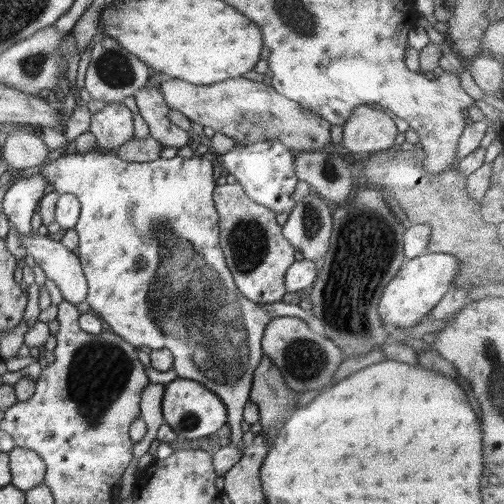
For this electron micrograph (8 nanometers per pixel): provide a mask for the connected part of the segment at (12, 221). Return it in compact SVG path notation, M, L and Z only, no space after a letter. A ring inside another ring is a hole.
M37 173L26 179L18 179L6 191L1 213L6 214L10 226L17 228L21 234L31 236L34 233L31 218L37 211L47 185L47 180Z

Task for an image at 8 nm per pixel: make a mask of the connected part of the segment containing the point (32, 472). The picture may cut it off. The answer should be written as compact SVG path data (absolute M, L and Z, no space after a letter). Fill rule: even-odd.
M15 446L8 456L12 472L11 484L18 490L27 491L43 483L46 464L38 453Z

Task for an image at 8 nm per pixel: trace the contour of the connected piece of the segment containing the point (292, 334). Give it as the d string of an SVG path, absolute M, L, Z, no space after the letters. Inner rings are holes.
M296 317L273 318L266 325L261 348L263 355L270 358L286 384L298 395L330 386L335 372L345 359L332 340L314 332L306 322Z

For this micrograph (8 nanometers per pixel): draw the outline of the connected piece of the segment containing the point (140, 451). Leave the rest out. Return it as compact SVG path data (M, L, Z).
M148 383L142 391L139 415L147 424L146 434L133 446L134 463L148 452L150 443L158 438L160 426L165 423L161 403L166 384Z

